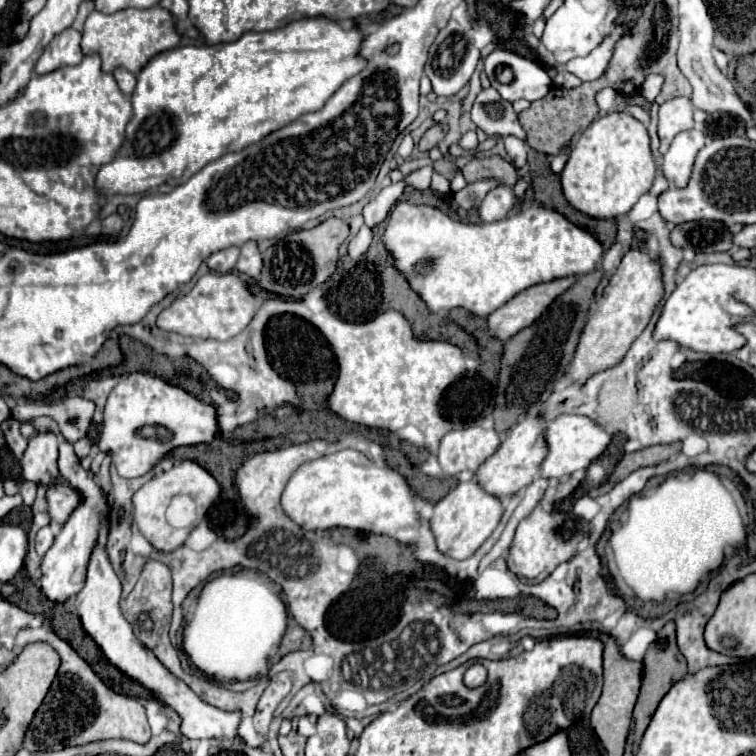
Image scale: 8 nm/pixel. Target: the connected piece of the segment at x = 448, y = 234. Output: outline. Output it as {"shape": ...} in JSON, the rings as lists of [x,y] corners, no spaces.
{"shape":[[[398,201],[390,211],[382,243],[390,253],[394,267],[404,275],[408,285],[420,295],[432,313],[446,313],[450,309],[462,307],[478,317],[488,317],[494,309],[498,309],[498,305],[504,305],[510,301],[510,297],[518,295],[530,285],[554,281],[558,277],[586,275],[596,269],[604,255],[598,239],[594,239],[588,231],[572,225],[564,215],[544,207],[524,207],[502,221],[472,225],[454,221],[436,207]]]}

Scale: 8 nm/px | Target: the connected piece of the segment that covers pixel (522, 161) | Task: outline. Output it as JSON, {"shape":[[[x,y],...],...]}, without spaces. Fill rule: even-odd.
{"shape":[[[512,135],[504,137],[504,143],[506,143],[506,153],[510,155],[514,167],[516,169],[524,167],[526,165],[526,153],[528,153],[526,143],[522,139],[518,139],[518,137],[512,137]]]}

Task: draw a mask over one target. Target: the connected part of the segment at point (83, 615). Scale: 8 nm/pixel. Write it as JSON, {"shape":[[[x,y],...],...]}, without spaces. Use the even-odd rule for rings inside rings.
{"shape":[[[96,543],[90,563],[88,563],[88,575],[86,575],[86,585],[76,597],[76,607],[78,607],[78,617],[82,621],[84,631],[92,637],[92,641],[102,649],[104,657],[108,659],[110,665],[114,665],[118,671],[126,673],[130,679],[138,681],[144,689],[152,691],[154,697],[174,709],[182,723],[180,723],[180,733],[188,739],[236,739],[236,731],[240,725],[240,713],[238,711],[222,711],[216,709],[208,703],[204,703],[184,681],[174,677],[156,657],[152,651],[148,651],[134,635],[130,623],[124,619],[120,611],[120,579],[112,569],[112,563],[108,559],[106,549]]]}

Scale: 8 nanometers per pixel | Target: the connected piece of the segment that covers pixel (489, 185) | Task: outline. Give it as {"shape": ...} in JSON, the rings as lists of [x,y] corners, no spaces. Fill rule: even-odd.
{"shape":[[[480,179],[480,181],[474,181],[474,183],[468,183],[462,191],[454,193],[454,199],[456,203],[462,207],[462,209],[470,209],[470,207],[478,207],[482,203],[482,197],[486,197],[486,193],[490,189],[494,189],[498,183],[494,179]]]}

